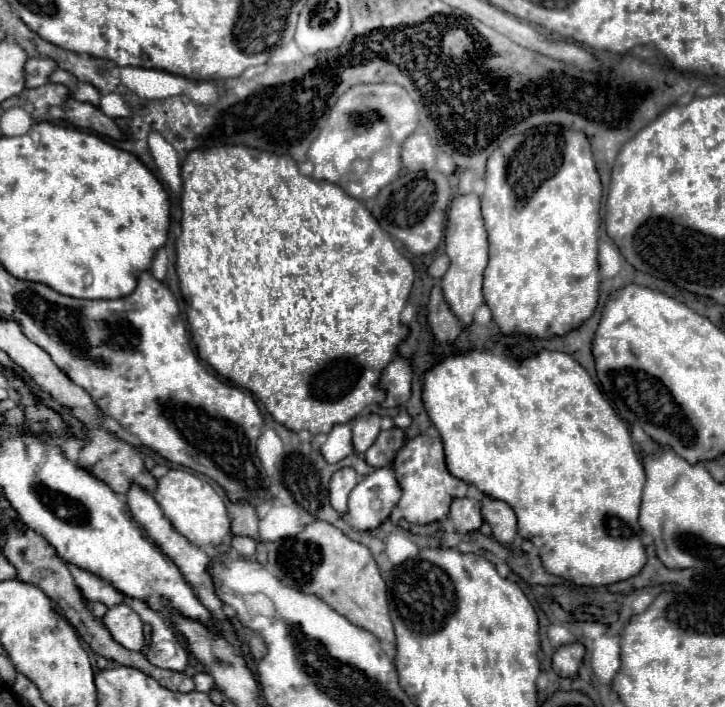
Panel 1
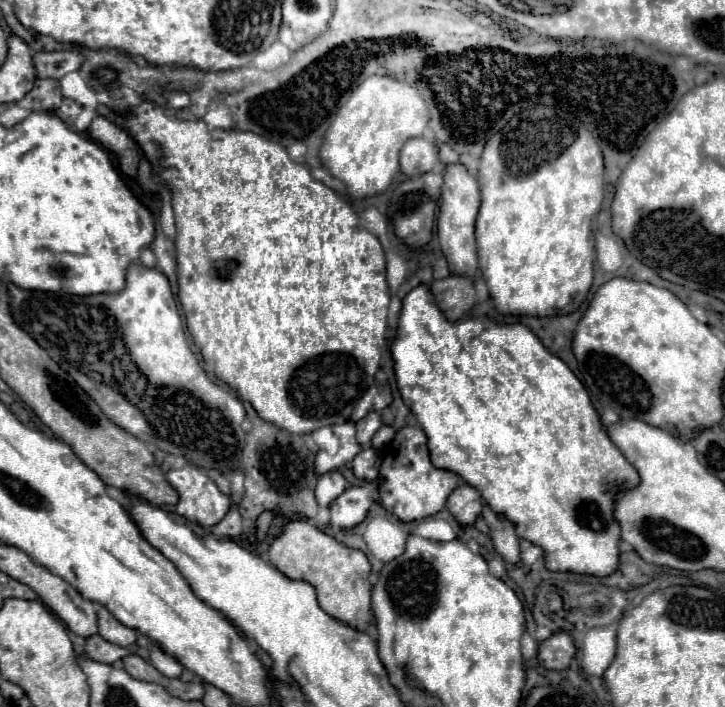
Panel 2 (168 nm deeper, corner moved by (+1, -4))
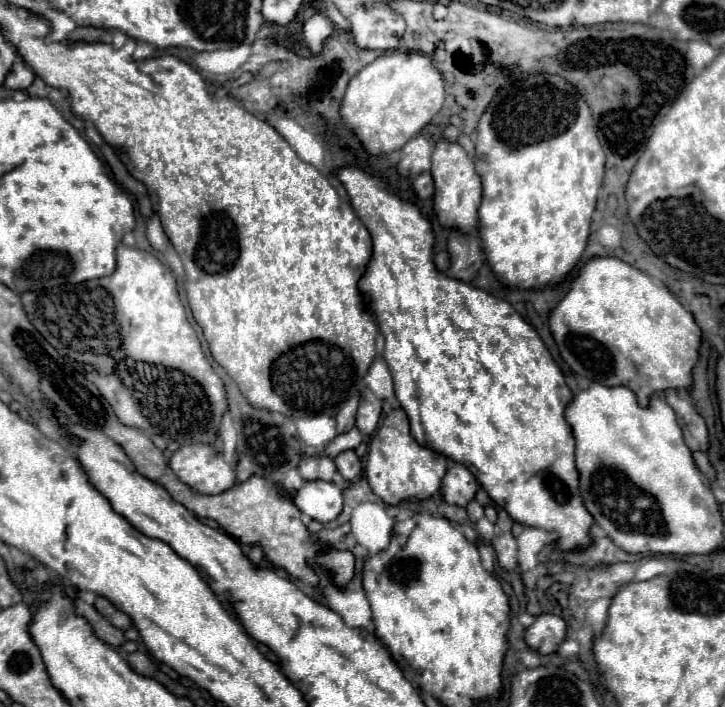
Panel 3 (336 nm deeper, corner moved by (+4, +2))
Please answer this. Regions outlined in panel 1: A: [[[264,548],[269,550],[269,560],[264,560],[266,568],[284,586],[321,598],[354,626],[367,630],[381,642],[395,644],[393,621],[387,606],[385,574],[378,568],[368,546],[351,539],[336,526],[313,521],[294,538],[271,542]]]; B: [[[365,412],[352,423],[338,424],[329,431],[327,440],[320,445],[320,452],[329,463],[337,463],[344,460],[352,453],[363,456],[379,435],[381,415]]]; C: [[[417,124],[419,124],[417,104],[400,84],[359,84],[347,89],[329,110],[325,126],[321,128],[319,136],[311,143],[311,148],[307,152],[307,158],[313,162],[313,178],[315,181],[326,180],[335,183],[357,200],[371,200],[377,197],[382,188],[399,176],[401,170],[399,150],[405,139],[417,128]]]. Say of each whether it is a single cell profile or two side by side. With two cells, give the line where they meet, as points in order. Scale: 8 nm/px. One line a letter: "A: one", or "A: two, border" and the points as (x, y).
A: one
B: two, border (351, 424), (351, 444), (354, 452)
C: one

